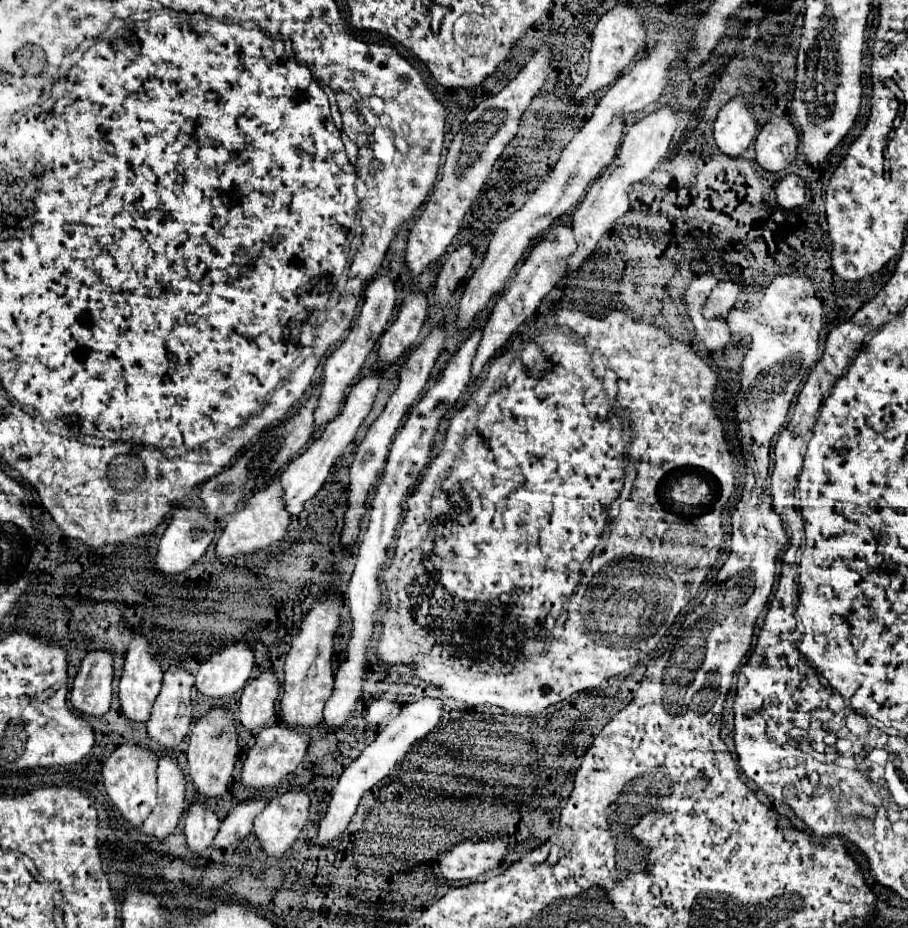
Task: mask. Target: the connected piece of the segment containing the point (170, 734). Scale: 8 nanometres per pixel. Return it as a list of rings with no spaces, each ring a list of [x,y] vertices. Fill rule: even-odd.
[[[171,665],[163,673],[161,691],[159,691],[153,711],[147,719],[147,733],[149,733],[151,741],[157,741],[165,749],[175,749],[185,739],[185,735],[191,729],[191,689],[193,689],[193,685],[195,685],[193,675],[187,669],[183,669],[181,665]]]

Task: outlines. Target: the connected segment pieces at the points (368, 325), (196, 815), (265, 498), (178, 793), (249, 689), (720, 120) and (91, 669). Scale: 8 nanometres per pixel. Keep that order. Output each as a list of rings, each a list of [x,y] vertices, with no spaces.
[[[387,273],[373,277],[369,281],[369,285],[365,287],[365,299],[363,299],[363,307],[361,307],[361,313],[359,313],[357,321],[353,323],[347,339],[337,347],[337,351],[325,363],[325,369],[323,369],[323,391],[321,391],[321,397],[319,397],[319,407],[315,409],[315,425],[317,427],[329,423],[341,411],[341,403],[345,399],[345,391],[357,381],[367,355],[371,353],[371,349],[375,347],[379,335],[385,331],[385,327],[391,321],[393,307],[395,307],[395,297],[397,297],[395,283],[393,283],[393,279]]]
[[[191,801],[187,809],[185,819],[185,837],[191,851],[201,853],[205,851],[219,829],[219,815],[213,807],[207,807],[207,803]]]
[[[279,479],[269,483],[267,487],[259,489],[253,497],[247,499],[247,507],[233,513],[231,519],[227,521],[219,541],[217,541],[217,555],[219,557],[233,557],[233,555],[245,555],[259,551],[261,547],[267,547],[275,541],[281,541],[287,533],[289,527],[289,513],[285,511],[285,501],[283,501],[283,487]]]
[[[163,755],[159,759],[157,769],[157,807],[151,811],[151,815],[143,823],[143,833],[153,835],[157,839],[165,839],[169,833],[177,829],[177,823],[187,809],[185,801],[185,773],[177,759]]]
[[[271,669],[249,679],[239,699],[239,719],[245,729],[253,731],[273,721],[277,693],[279,693],[279,679]]]
[[[741,99],[729,101],[715,121],[715,143],[727,157],[741,157],[757,137],[753,111]]]
[[[97,649],[89,653],[75,675],[71,703],[83,715],[101,717],[109,711],[113,683],[113,653]]]

